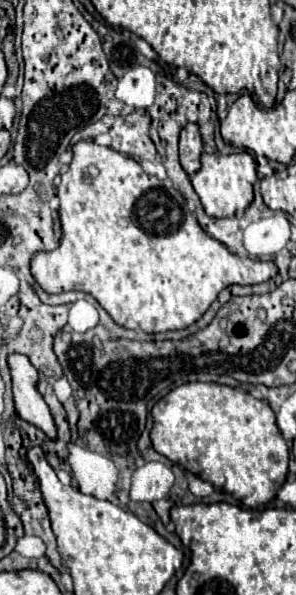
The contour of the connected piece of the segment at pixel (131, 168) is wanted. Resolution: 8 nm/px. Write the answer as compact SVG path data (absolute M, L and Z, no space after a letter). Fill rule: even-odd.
M80 140L72 146L72 164L62 174L56 196L60 198L60 224L62 238L56 250L38 252L30 266L34 280L48 292L58 294L66 290L80 290L98 300L98 304L112 316L112 320L130 330L166 332L182 330L194 324L216 300L218 292L232 284L258 284L276 276L274 262L238 258L228 248L210 238L196 222L186 206L186 200L178 190L166 190L164 184L146 174L144 168L130 156L122 156L106 146L98 146L92 140ZM88 166L100 168L100 174L92 178Z

